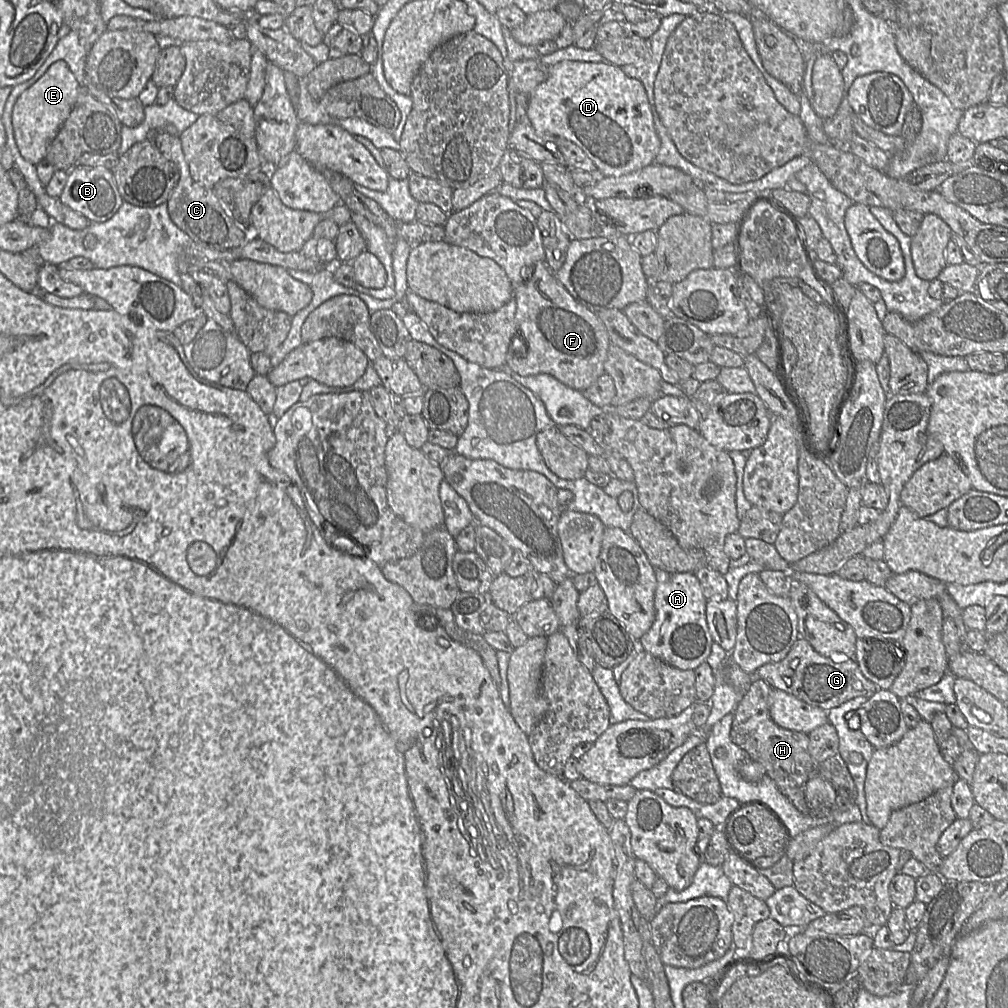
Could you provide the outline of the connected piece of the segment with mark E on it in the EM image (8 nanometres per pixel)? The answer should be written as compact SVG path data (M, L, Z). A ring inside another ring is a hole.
M58 60L32 86L25 90L16 101L12 112L15 142L21 156L36 165L45 159L47 149L62 125L70 115L78 96L79 83L64 60Z

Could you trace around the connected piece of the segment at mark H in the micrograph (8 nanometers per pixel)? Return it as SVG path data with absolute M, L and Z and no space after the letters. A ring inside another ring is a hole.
M756 678L734 710L730 737L734 744L745 750L749 757L759 762L778 790L803 814L812 817L824 817L831 813L831 808L808 807L805 790L811 778L823 778L830 782L834 789L845 788L856 797L856 788L847 766L841 756L836 754L821 764L815 763L809 753L809 737L804 732L794 731L778 726L771 718L769 711L769 693L772 687L764 680Z

